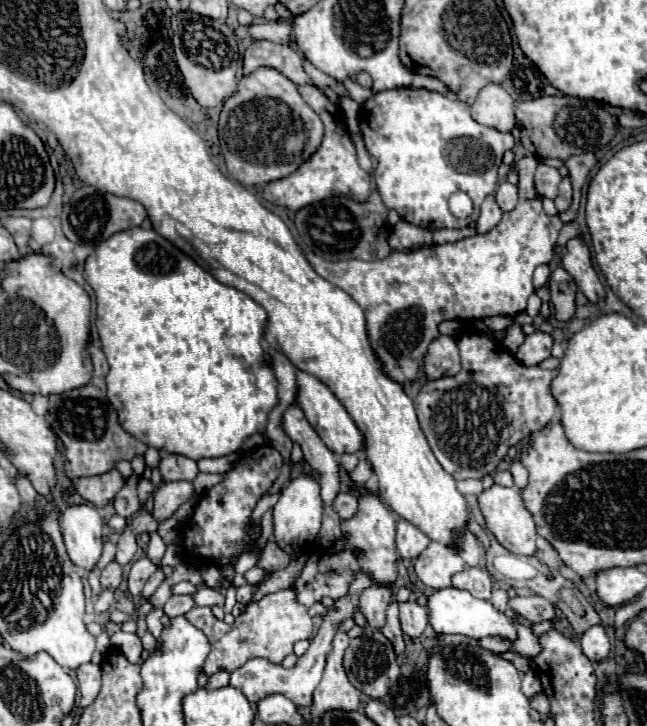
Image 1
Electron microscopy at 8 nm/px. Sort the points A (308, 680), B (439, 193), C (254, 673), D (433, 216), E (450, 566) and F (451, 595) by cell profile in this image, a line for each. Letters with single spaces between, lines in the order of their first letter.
A C
B D
E
F

